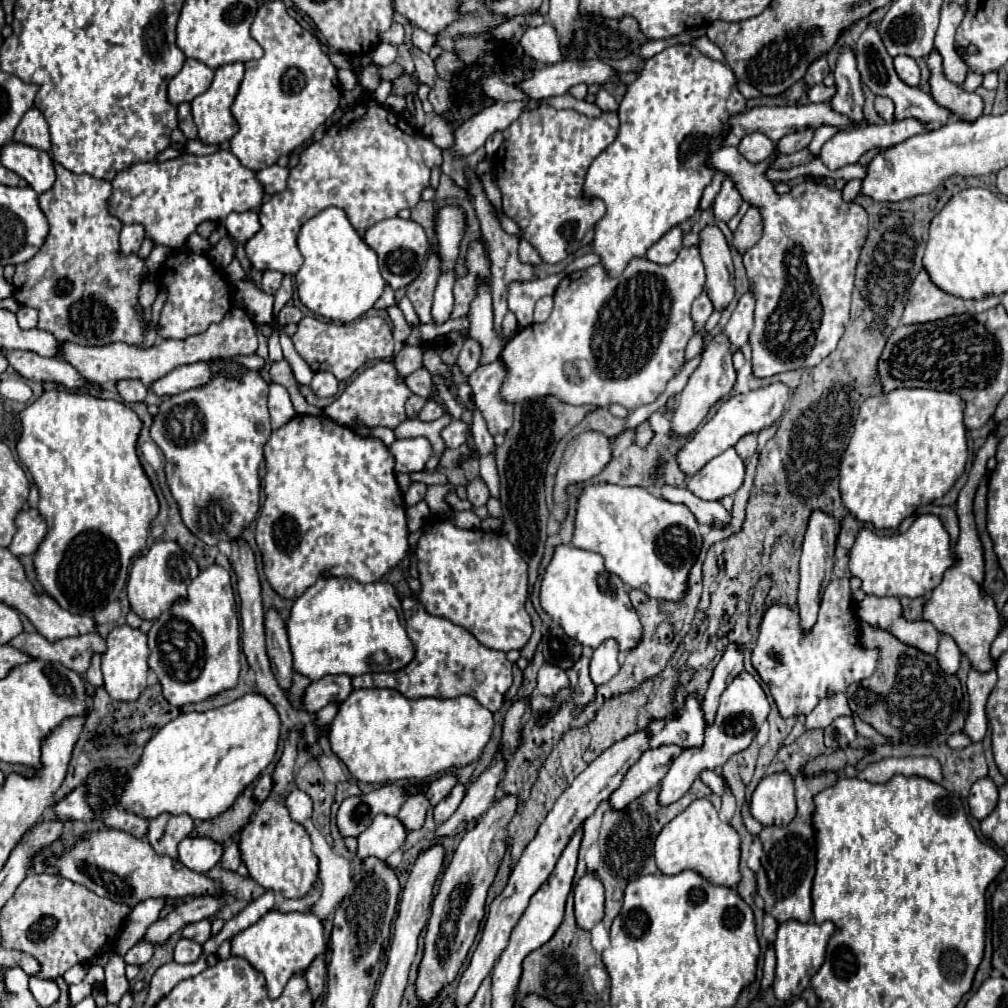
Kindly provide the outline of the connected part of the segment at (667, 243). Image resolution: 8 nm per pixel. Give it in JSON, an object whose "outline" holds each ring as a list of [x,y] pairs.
{"outline":[[[673,227],[667,235],[663,235],[657,243],[653,243],[649,249],[647,249],[647,259],[653,261],[653,263],[659,263],[659,265],[669,265],[677,259],[679,251],[681,251],[681,239],[683,239],[683,233],[679,227]]]}

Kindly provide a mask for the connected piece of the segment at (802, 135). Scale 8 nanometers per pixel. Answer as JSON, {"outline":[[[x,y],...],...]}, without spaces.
{"outline":[[[805,129],[805,131],[799,131],[795,135],[785,135],[777,141],[777,157],[781,155],[789,155],[789,153],[795,153],[803,147],[807,147],[813,139],[813,129]]]}

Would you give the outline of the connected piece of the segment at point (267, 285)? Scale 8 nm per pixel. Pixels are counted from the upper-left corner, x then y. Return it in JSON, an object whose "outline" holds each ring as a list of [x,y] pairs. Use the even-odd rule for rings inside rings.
{"outline":[[[265,271],[263,279],[261,279],[261,289],[265,293],[269,293],[269,295],[275,295],[279,285],[281,285],[281,281],[283,281],[283,273],[279,273],[279,271]]]}

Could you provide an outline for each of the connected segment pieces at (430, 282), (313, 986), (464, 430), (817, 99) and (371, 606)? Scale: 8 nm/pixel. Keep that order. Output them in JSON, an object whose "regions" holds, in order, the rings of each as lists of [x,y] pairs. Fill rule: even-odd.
{"regions":[[[[435,253],[427,257],[425,269],[419,273],[419,277],[407,285],[407,297],[411,299],[415,313],[419,315],[421,323],[435,323],[431,319],[431,299],[435,293],[435,283],[441,275],[441,263]]],[[[319,955],[319,957],[315,957],[315,963],[311,963],[311,967],[309,967],[307,973],[305,973],[307,983],[309,983],[309,989],[311,989],[311,993],[313,993],[315,999],[323,993],[323,987],[325,987],[325,973],[327,973],[325,955]]],[[[451,421],[443,431],[441,431],[441,437],[445,441],[447,447],[461,447],[471,435],[471,425],[465,423],[465,421]]],[[[815,85],[807,91],[807,97],[811,103],[821,103],[821,101],[829,101],[835,93],[835,87],[825,87],[825,85]]],[[[321,575],[315,585],[311,585],[295,603],[291,609],[291,615],[287,619],[287,637],[293,653],[293,669],[311,681],[321,679],[323,675],[363,675],[363,673],[375,673],[375,671],[399,671],[413,659],[413,645],[407,641],[405,621],[401,613],[401,599],[391,583],[377,581],[377,583],[359,583],[351,577],[333,577],[333,575]],[[337,617],[347,617],[349,627],[345,631],[335,629]]]]}

